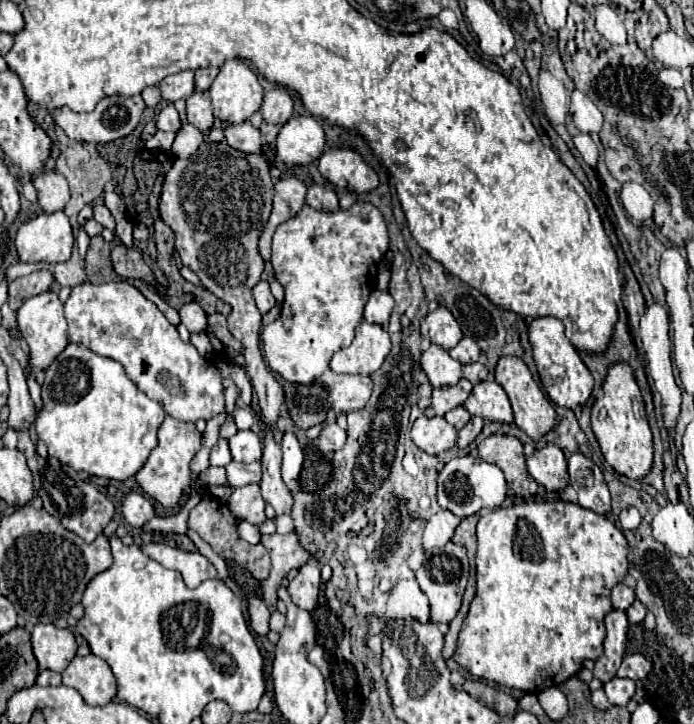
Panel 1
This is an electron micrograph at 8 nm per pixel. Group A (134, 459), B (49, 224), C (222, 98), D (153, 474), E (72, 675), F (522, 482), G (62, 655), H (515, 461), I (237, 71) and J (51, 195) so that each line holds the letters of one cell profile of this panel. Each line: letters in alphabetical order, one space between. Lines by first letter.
A
B
C I
D
E
F H
G
J

